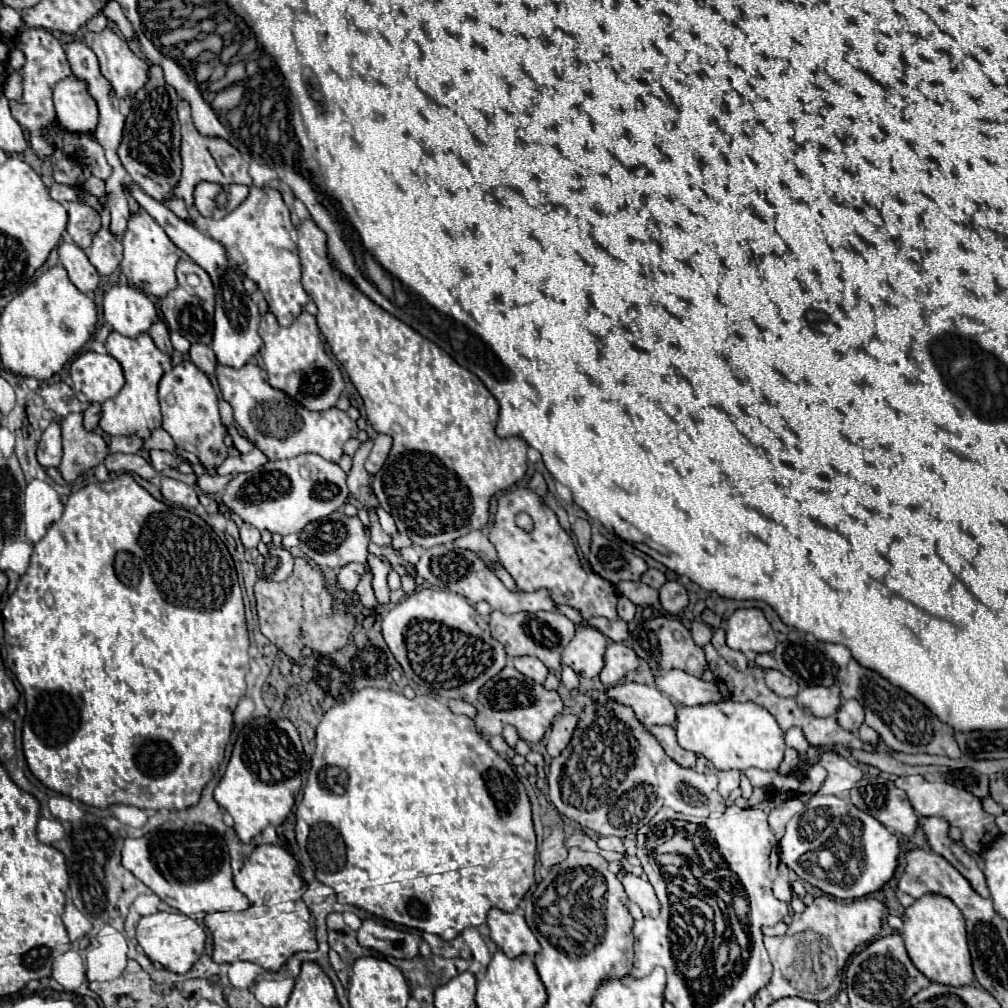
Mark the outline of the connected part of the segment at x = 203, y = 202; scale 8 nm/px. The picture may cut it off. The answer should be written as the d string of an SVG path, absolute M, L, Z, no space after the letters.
M200 181L194 187L194 205L204 217L222 219L248 197L246 185L218 185Z

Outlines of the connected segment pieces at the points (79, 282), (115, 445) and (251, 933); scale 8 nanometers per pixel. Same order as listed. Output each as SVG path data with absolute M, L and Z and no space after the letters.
M62 241L58 245L58 255L60 255L60 263L68 271L70 281L80 291L90 293L90 291L96 289L96 285L98 285L98 271L94 269L94 265L88 261L86 253L76 243Z
M120 435L120 437L112 437L110 441L110 451L120 451L120 453L138 453L144 445L142 437L136 435Z
M258 845L244 863L234 885L249 900L250 907L240 913L212 913L204 917L214 942L212 961L234 963L250 961L266 971L278 971L288 957L300 951L316 951L316 933L310 927L310 911L302 901L304 883L294 857L278 845Z

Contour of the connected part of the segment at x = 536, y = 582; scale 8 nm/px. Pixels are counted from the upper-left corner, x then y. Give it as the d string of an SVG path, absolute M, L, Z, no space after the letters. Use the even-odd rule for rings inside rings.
M510 487L502 497L498 497L498 511L494 517L494 525L490 527L488 539L496 547L498 559L502 561L504 569L512 575L512 579L522 591L534 591L542 587L550 589L552 597L560 605L568 605L580 611L580 615L586 621L590 617L606 617L606 619L618 617L616 615L618 591L614 589L614 585L582 567L570 533L562 529L556 513L550 507L546 507L544 499L534 491L530 491L528 487ZM518 513L528 513L534 519L532 533L516 529L514 517Z

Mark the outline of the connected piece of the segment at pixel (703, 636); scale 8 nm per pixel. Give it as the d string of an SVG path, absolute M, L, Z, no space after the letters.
M694 621L692 627L690 627L690 633L692 633L692 639L694 639L700 647L708 645L710 639L712 639L712 629L710 629L706 623L702 623L702 621Z

